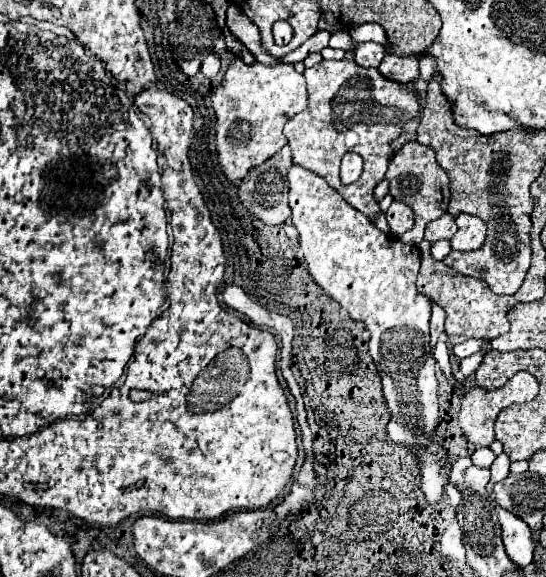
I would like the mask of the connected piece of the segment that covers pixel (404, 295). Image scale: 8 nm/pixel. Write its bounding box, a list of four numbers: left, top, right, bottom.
[288,165,470,499]

